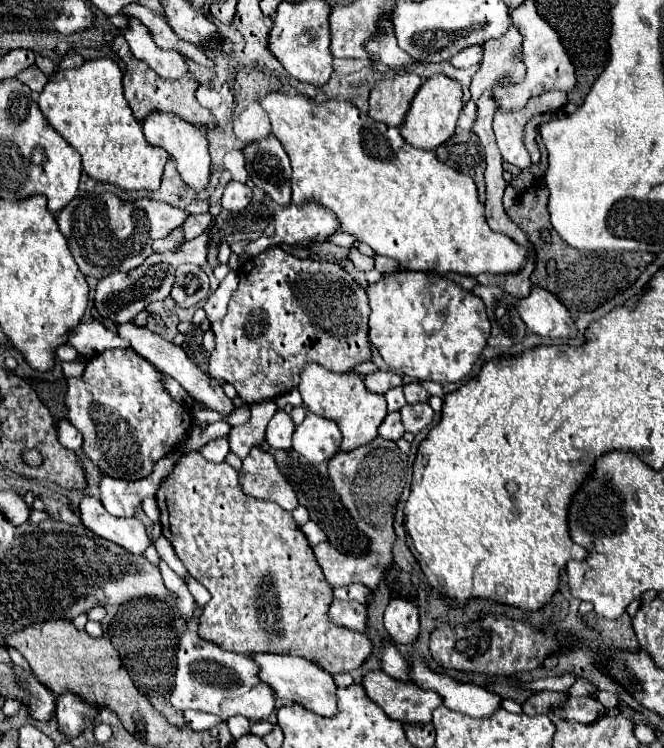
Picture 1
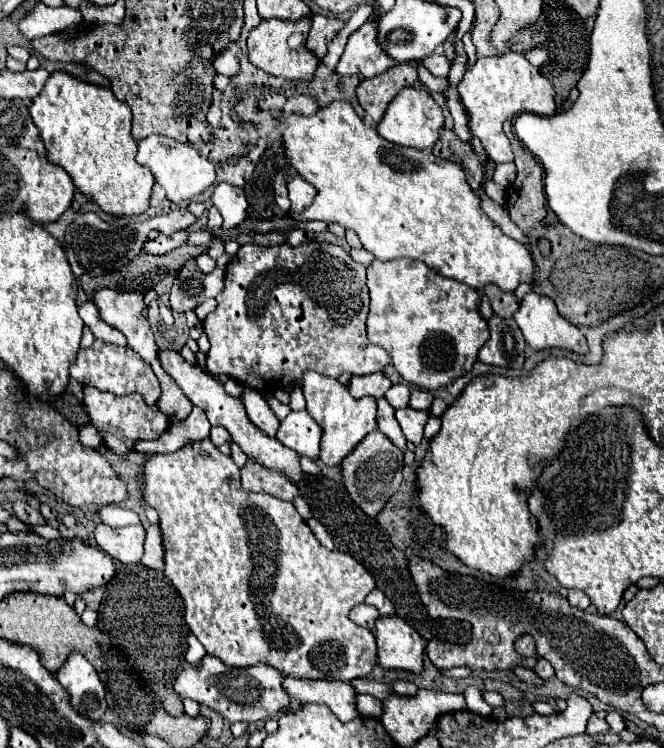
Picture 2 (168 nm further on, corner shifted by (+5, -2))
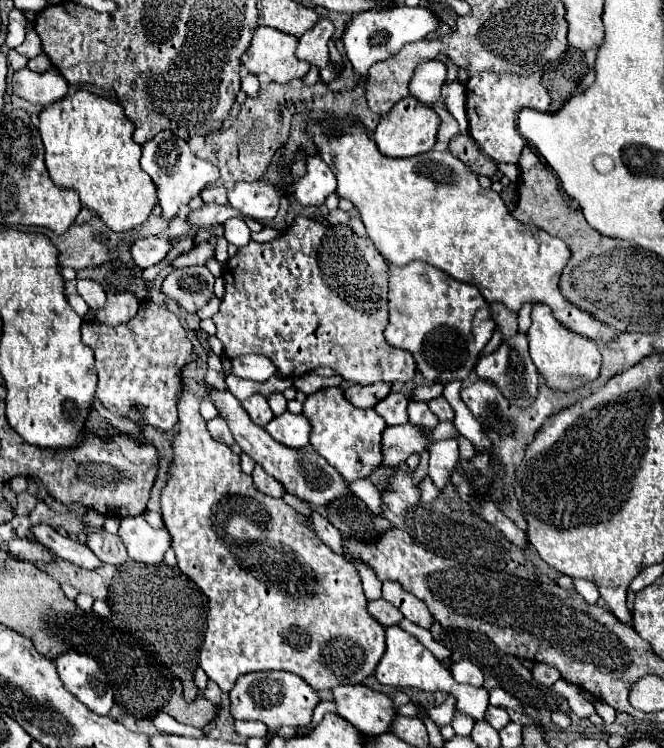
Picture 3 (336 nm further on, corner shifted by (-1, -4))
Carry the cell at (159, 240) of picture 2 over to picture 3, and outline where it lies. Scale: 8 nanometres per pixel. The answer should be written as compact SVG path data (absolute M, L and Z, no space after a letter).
M147 237L147 239L137 239L131 245L131 259L135 261L137 267L147 269L157 265L167 257L169 251L169 241L159 239L159 237Z

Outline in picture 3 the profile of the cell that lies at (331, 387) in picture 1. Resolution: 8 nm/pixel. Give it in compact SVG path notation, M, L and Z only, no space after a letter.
M339 387L321 389L307 397L303 403L303 415L311 423L311 447L327 459L347 481L369 477L383 461L381 435L387 427L373 409L353 407Z

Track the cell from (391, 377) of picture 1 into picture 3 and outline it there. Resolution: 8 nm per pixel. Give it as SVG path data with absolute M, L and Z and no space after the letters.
M373 383L373 385L351 385L345 387L343 393L347 397L347 401L359 409L367 409L367 407L375 407L375 403L379 403L379 399L387 397L391 391L391 385L387 383Z

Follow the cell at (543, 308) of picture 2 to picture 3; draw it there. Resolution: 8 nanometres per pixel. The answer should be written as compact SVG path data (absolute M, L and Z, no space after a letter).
M533 305L531 319L533 319L533 325L527 333L529 353L531 353L531 359L533 359L539 375L543 377L545 385L549 385L555 391L569 393L569 391L575 391L577 387L581 387L583 383L599 377L601 349L597 347L595 341L561 327L561 323L553 317L553 313L547 305Z

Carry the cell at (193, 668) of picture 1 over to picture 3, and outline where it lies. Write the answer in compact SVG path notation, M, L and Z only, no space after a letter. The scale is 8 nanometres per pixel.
M255 671L245 673L237 679L231 697L231 713L235 719L245 721L263 721L271 731L289 725L293 729L307 727L311 723L311 715L315 705L321 701L319 693L309 687L299 675L287 673L287 671Z

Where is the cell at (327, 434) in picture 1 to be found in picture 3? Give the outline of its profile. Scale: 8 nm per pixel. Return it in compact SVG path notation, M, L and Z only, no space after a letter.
M285 411L277 417L273 417L265 431L279 443L293 447L293 449L301 449L305 445L309 445L309 431L311 425L303 415L293 415L291 411Z

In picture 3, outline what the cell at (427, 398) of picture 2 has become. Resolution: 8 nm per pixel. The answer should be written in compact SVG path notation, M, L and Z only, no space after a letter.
M445 397L431 399L431 401L429 401L429 407L431 407L431 411L433 411L441 421L453 421L453 417L455 417L455 411L451 409L451 405L447 403Z

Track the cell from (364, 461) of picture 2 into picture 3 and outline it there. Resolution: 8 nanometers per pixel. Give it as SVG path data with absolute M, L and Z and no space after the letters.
M439 421L437 427L431 431L421 429L419 425L405 423L405 425L395 425L387 427L383 433L383 465L381 469L397 469L401 463L411 453L423 453L427 451L433 443L441 439L457 439L459 431L453 423Z

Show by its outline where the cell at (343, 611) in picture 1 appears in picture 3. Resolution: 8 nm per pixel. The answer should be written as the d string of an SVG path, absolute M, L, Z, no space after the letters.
M377 599L377 601L369 601L367 605L367 611L371 615L375 615L375 619L383 625L383 627L391 627L391 625L397 625L401 619L403 619L403 613L391 605L389 601L385 599Z

